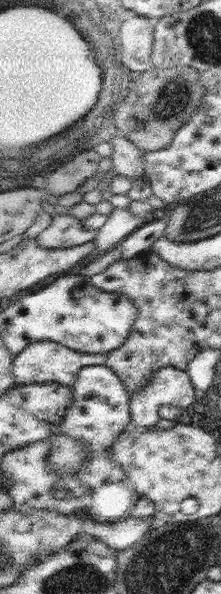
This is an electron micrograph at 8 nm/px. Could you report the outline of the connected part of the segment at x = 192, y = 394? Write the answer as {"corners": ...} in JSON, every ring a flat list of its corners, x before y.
{"corners":[[172,366,154,373,154,379,146,385,145,392,136,393,131,400,133,422,146,431,160,422,160,410,168,403,190,408,196,402,196,386,188,371]]}

